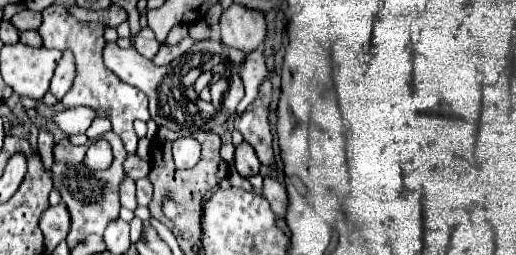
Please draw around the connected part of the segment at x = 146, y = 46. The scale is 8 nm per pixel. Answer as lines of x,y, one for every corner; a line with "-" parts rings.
149,27
141,29
135,37
133,37
133,47
145,57
145,59
153,59
157,49
159,49
159,41
155,39
155,35
151,33

